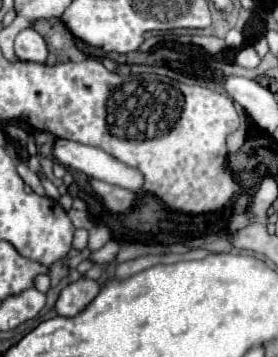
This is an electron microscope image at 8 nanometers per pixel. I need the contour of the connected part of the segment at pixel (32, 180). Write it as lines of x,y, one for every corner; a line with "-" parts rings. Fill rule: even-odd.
20,163
20,165
18,165
18,173
20,173
20,177
24,179
24,183
32,187
34,193
44,195
44,187
42,187
42,183
40,183
40,177
38,177
28,165
22,165
22,163

